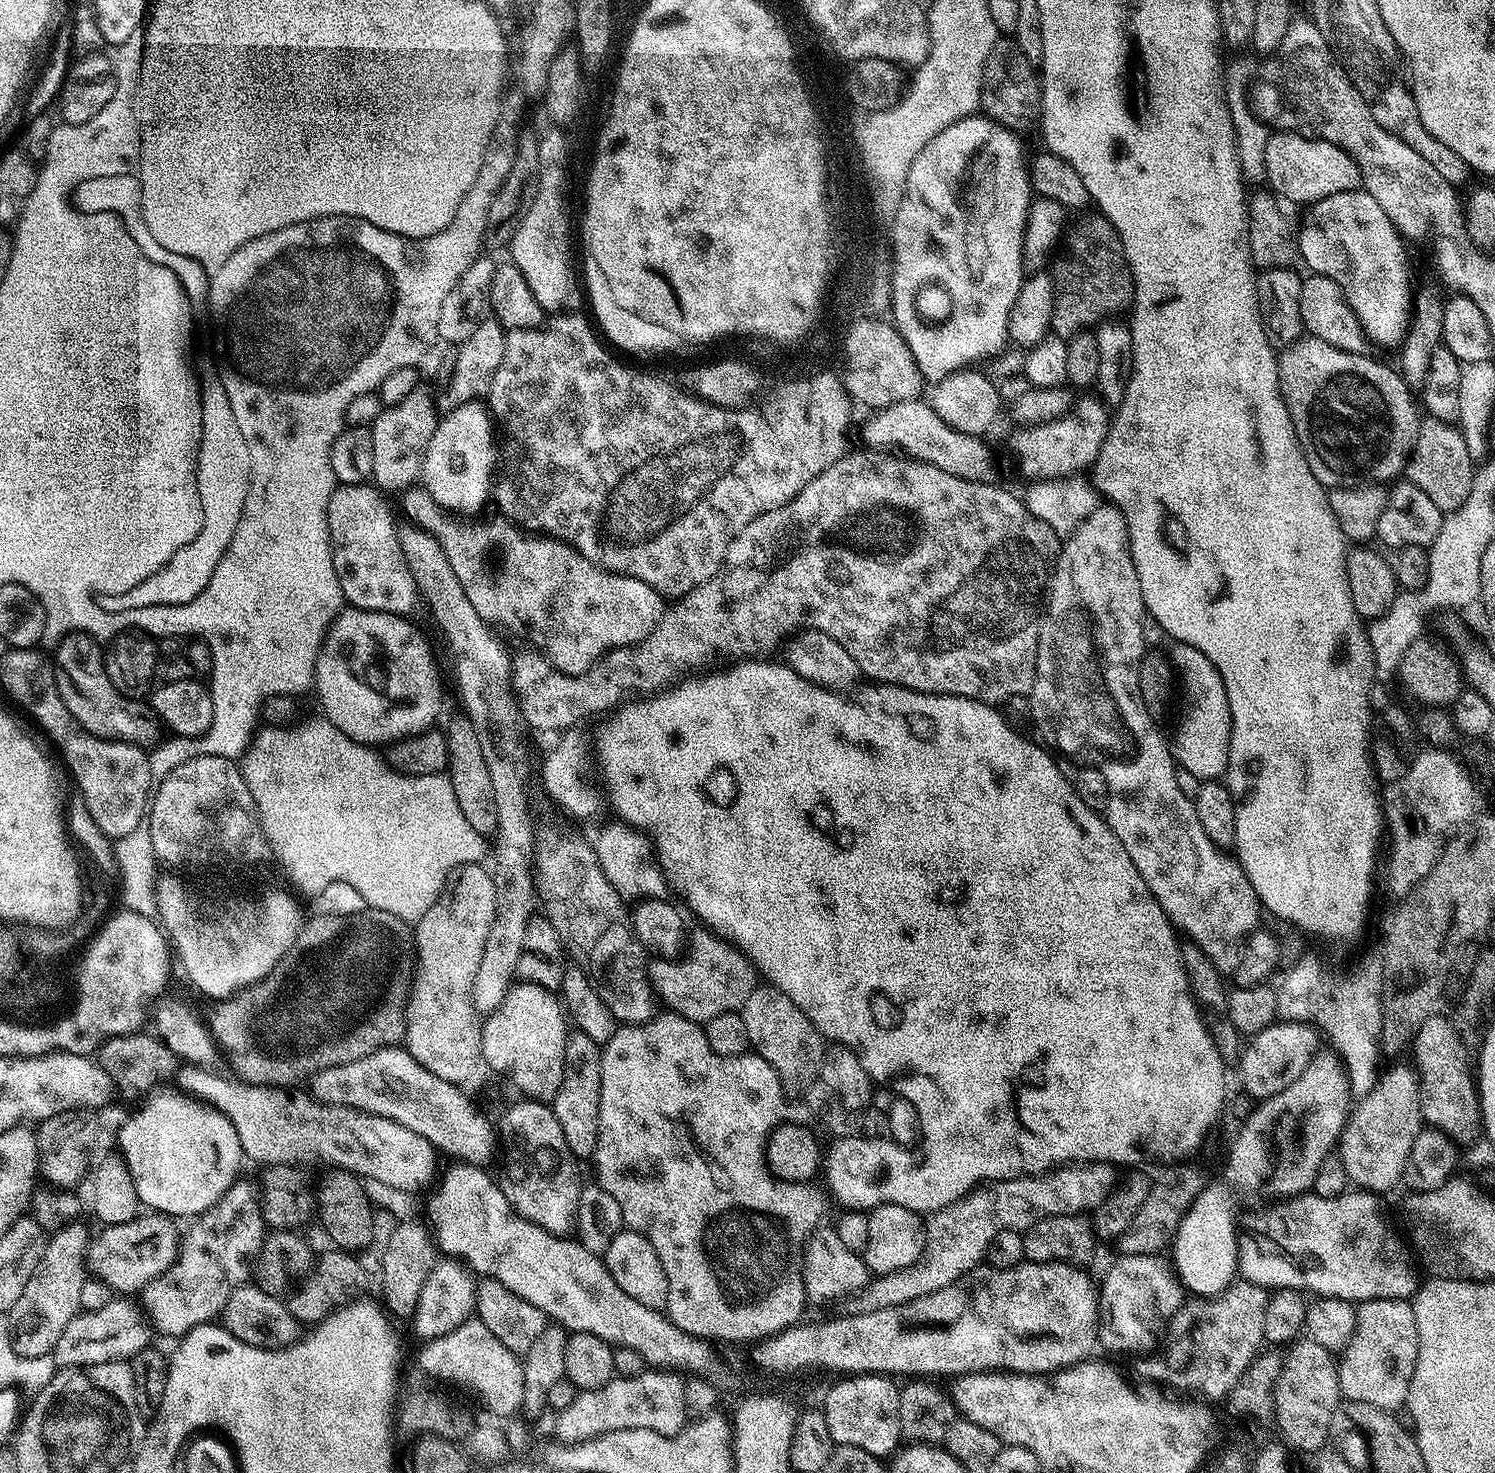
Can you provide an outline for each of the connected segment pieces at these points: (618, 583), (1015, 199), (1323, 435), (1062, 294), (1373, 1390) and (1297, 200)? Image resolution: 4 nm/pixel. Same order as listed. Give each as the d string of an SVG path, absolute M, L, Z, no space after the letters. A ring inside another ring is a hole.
M413 486L399 497L400 508L404 511L404 516L415 527L434 537L439 542L444 554L446 562L450 564L450 570L454 570L455 577L458 582L462 582L462 590L466 590L466 598L470 598L474 610L478 610L478 618L482 618L493 629L499 630L501 633L509 632L512 636L521 636L524 640L529 640L531 647L535 649L540 656L548 661L556 671L566 674L567 676L580 676L583 672L589 672L596 664L601 656L605 656L609 650L614 648L626 648L633 644L638 644L646 639L649 634L656 629L656 623L660 621L661 616L666 611L665 601L660 594L655 592L650 586L646 586L646 582L642 582L633 576L625 576L623 572L610 572L607 568L601 568L595 564L593 560L584 557L577 548L573 548L571 544L565 544L559 538L553 538L547 534L533 534L531 531L525 530L523 527L517 526L507 516L494 514L489 520L463 520L463 515L457 514L455 511L449 510L445 505L439 503L423 486Z
M973 114L965 120L946 126L942 134L934 134L934 138L930 138L930 142L922 146L922 154L918 154L918 158L914 158L910 166L910 179L907 181L906 192L891 228L893 316L890 320L900 331L900 336L906 342L920 375L925 381L944 380L952 372L979 365L976 364L979 360L988 360L991 356L998 355L1003 350L1004 343L1006 345L1009 343L1008 323L1012 318L1012 307L1026 279L1025 236L1028 228L1029 208L1034 201L1034 184L1031 179L1028 181L1028 168L1022 161L1016 160L1016 136L1017 133L1013 129L990 126L987 116Z
M1310 335L1281 351L1278 359L1280 393L1284 395L1306 462L1325 489L1362 488L1365 484L1384 486L1405 471L1418 442L1422 412L1417 397L1416 400L1412 397L1409 382L1395 367L1387 368L1364 352L1338 350L1338 346Z
M1094 214L1090 220L1084 220L1067 229L1062 240L1062 247L1055 257L1050 268L1052 283L1056 286L1056 302L1054 304L1054 318L1052 319L1052 332L1061 340L1067 342L1074 337L1087 333L1097 326L1111 321L1133 307L1136 299L1136 283L1128 265L1122 242L1110 221L1103 216Z
M1365 1300L1356 1310L1356 1330L1338 1360L1340 1390L1344 1400L1361 1400L1370 1406L1403 1409L1418 1362L1418 1322L1408 1300Z
M1273 131L1266 142L1266 184L1281 201L1289 200L1292 204L1311 206L1322 198L1330 198L1330 194L1354 192L1361 187L1360 168L1354 158L1346 154L1346 150L1325 140L1311 140L1300 136L1297 132L1279 131Z

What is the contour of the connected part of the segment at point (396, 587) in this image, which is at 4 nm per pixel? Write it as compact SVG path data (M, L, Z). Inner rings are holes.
M371 483L340 484L332 493L328 529L332 539L334 574L338 574L342 594L351 607L408 618L422 597L400 545L396 520L383 499L387 500Z

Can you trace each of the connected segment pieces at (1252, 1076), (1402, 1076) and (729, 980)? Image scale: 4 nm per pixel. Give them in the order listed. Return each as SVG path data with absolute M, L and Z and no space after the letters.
M1298 1021L1277 1022L1271 1024L1266 1030L1262 1030L1257 1036L1251 1037L1243 1045L1239 1054L1238 1067L1240 1066L1240 1080L1244 1083L1243 1091L1252 1096L1256 1102L1261 1100L1269 1100L1274 1094L1278 1094L1282 1090L1286 1090L1286 1086L1290 1086L1290 1082L1294 1082L1309 1068L1313 1067L1316 1051L1320 1048L1321 1033L1317 1031L1311 1023L1300 1023Z
M1396 1062L1392 1069L1389 1072L1381 1071L1379 1073L1376 1085L1370 1090L1370 1094L1359 1097L1358 1103L1360 1104L1351 1109L1350 1115L1348 1117L1347 1124L1344 1125L1344 1131L1340 1133L1340 1138L1338 1141L1338 1155L1340 1161L1346 1166L1346 1174L1348 1175L1349 1181L1357 1189L1363 1190L1365 1192L1374 1192L1377 1194L1385 1194L1391 1190L1395 1184L1399 1185L1401 1183L1401 1176L1404 1173L1404 1167L1411 1158L1411 1151L1414 1147L1415 1139L1418 1138L1421 1129L1425 1127L1424 1123L1424 1111L1422 1110L1422 1098L1420 1097L1420 1074L1415 1067L1410 1066L1407 1068L1406 1065L1400 1064L1404 1062Z
M700 927L690 932L692 952L685 951L679 958L653 959L648 965L648 976L659 999L663 1003L665 1000L675 1015L703 1026L710 1018L718 1018L718 1014L740 1012L750 994L758 987L758 973L747 953L741 952L711 927Z

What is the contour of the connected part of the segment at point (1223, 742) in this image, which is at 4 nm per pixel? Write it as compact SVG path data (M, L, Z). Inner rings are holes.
M1173 643L1170 663L1178 677L1178 688L1184 691L1184 705L1180 708L1180 721L1176 724L1174 759L1179 767L1190 770L1200 781L1223 777L1228 770L1232 715L1226 686L1210 658L1194 646Z

